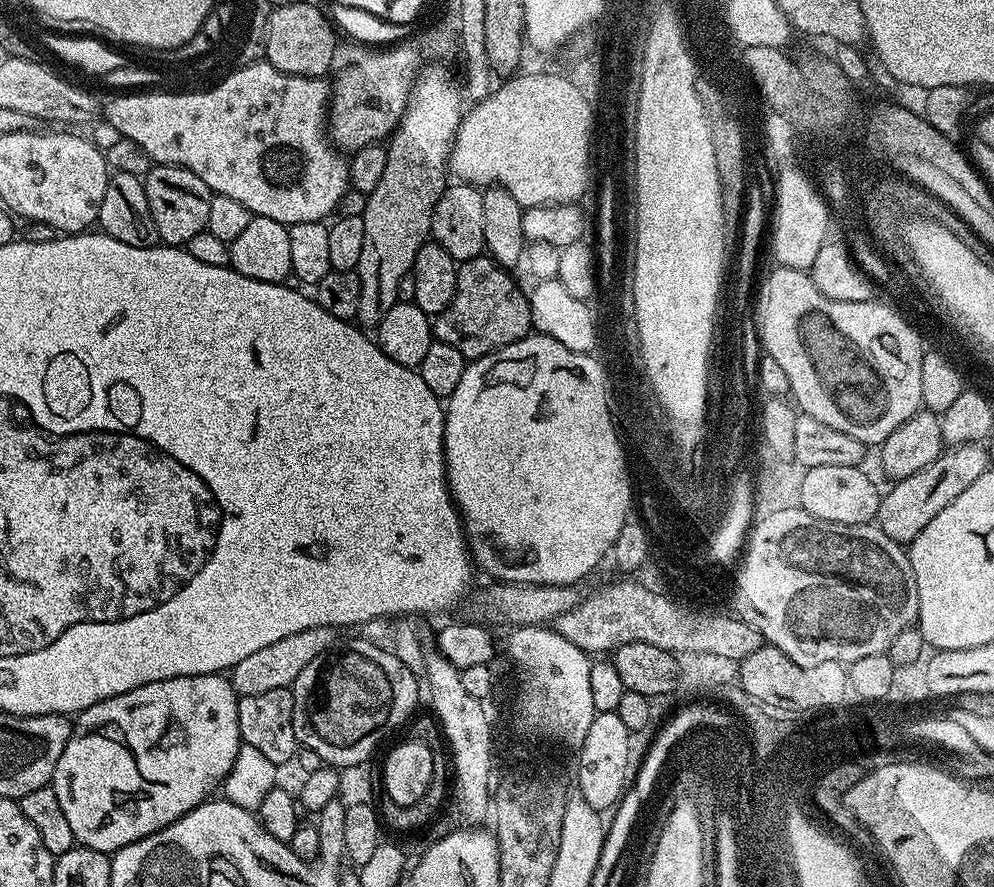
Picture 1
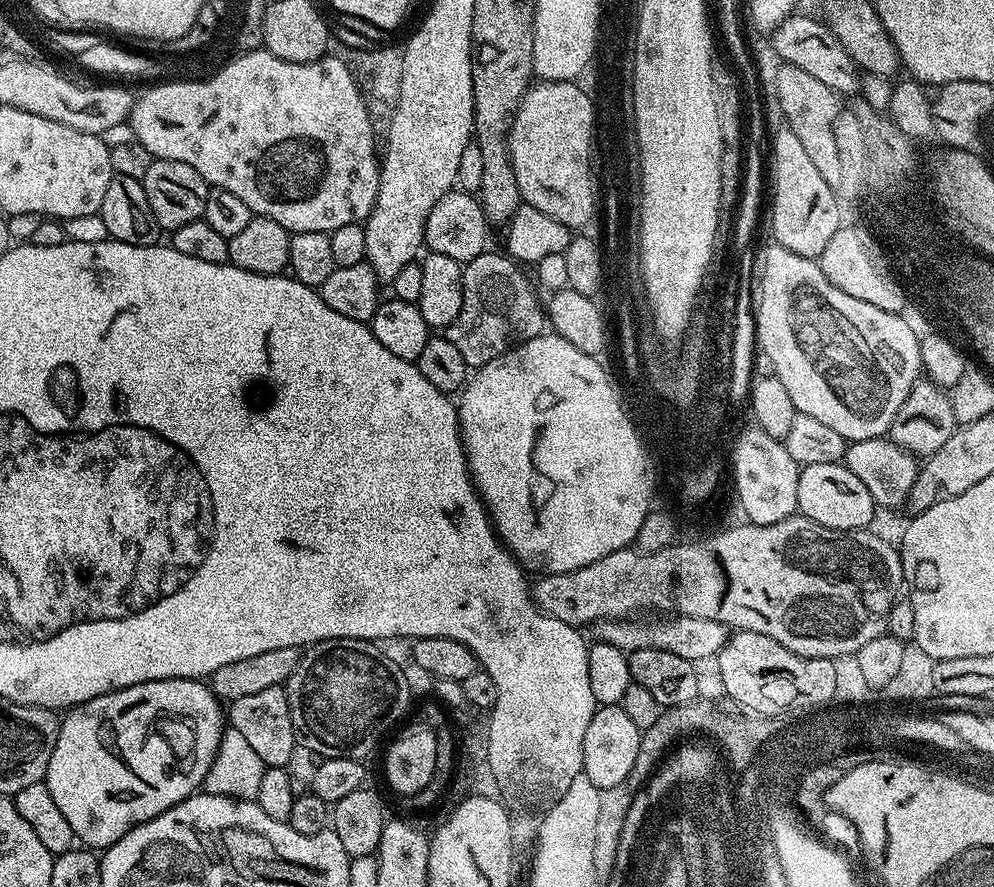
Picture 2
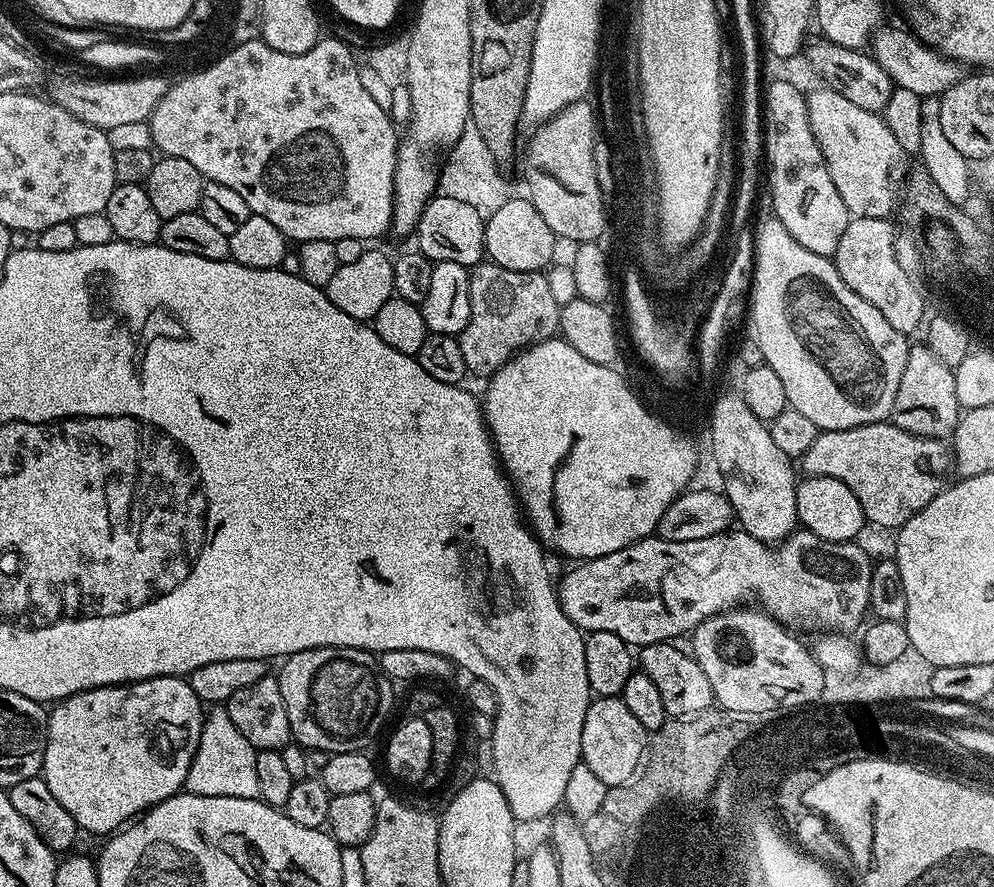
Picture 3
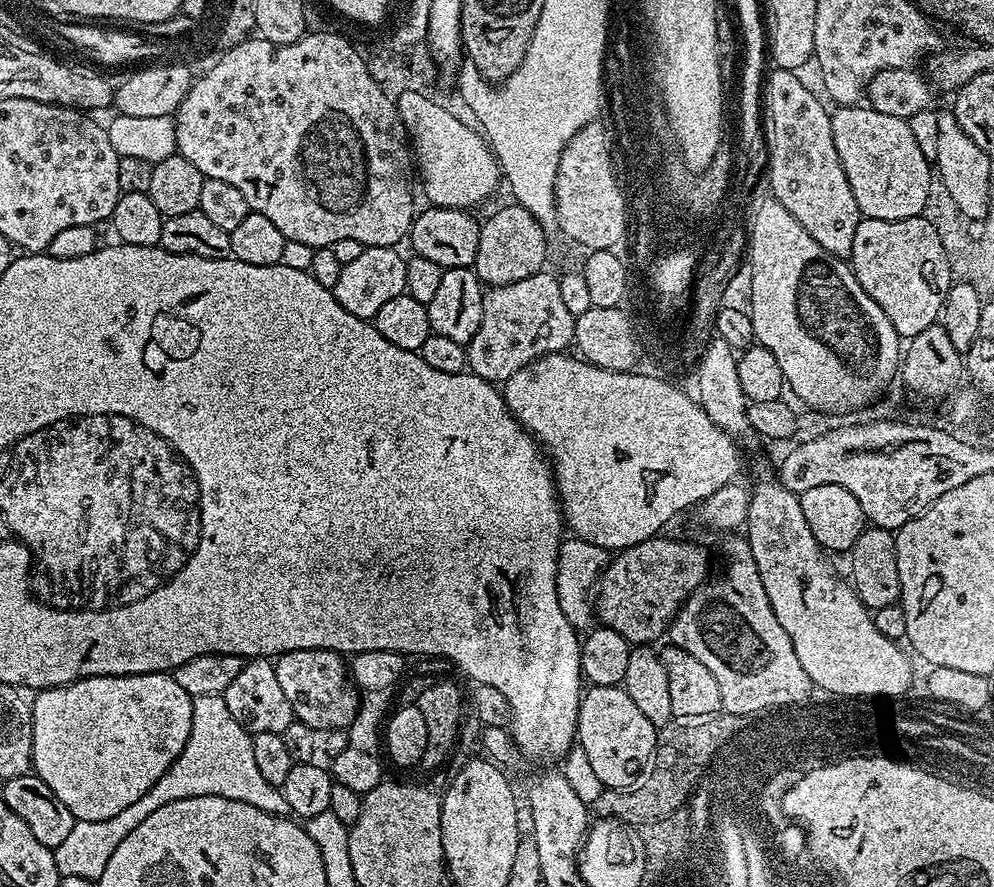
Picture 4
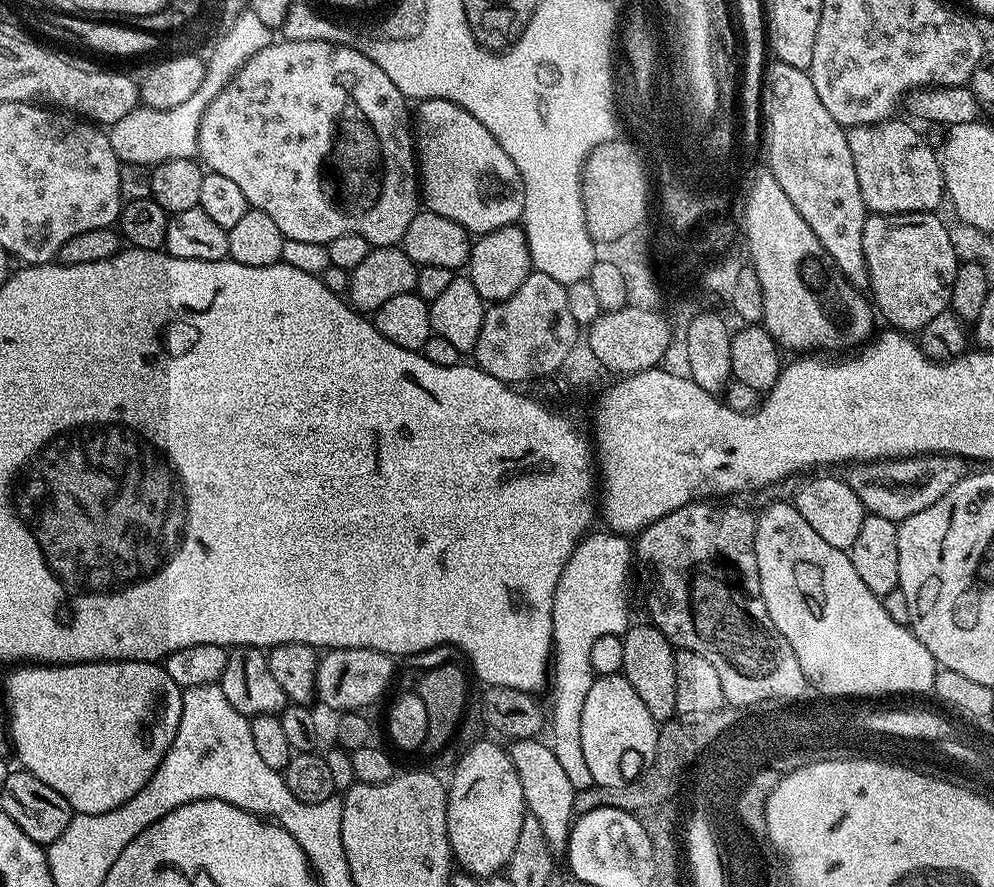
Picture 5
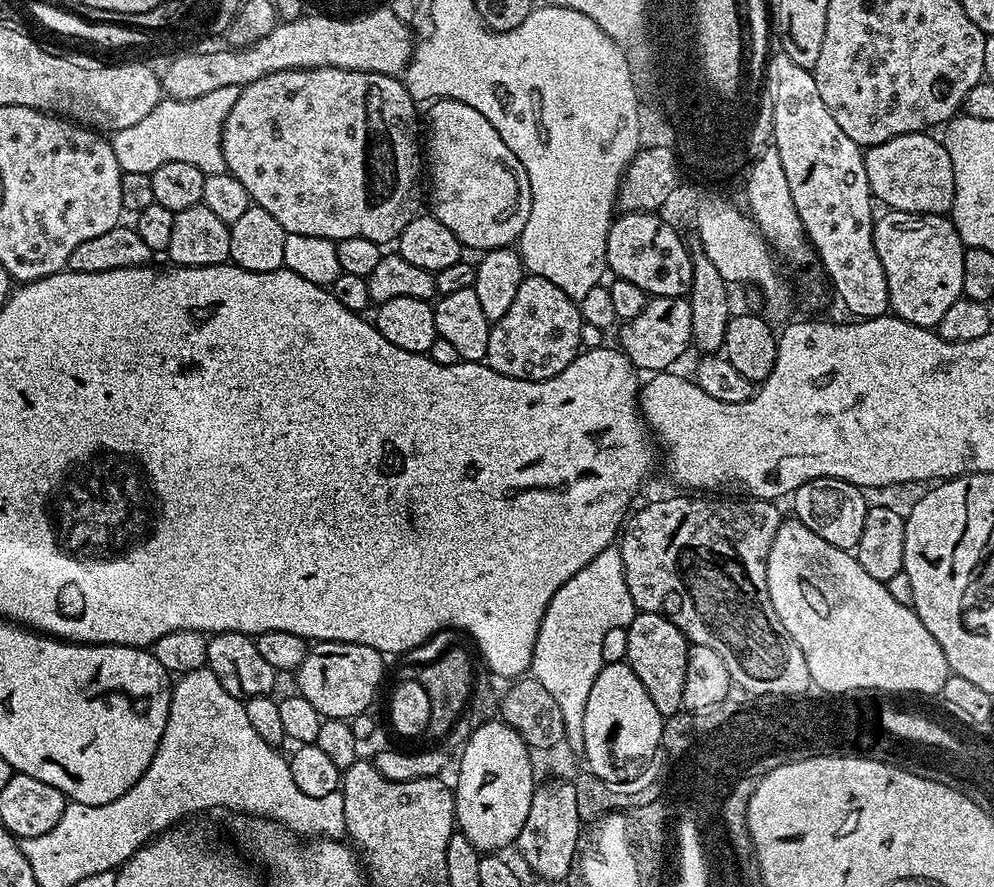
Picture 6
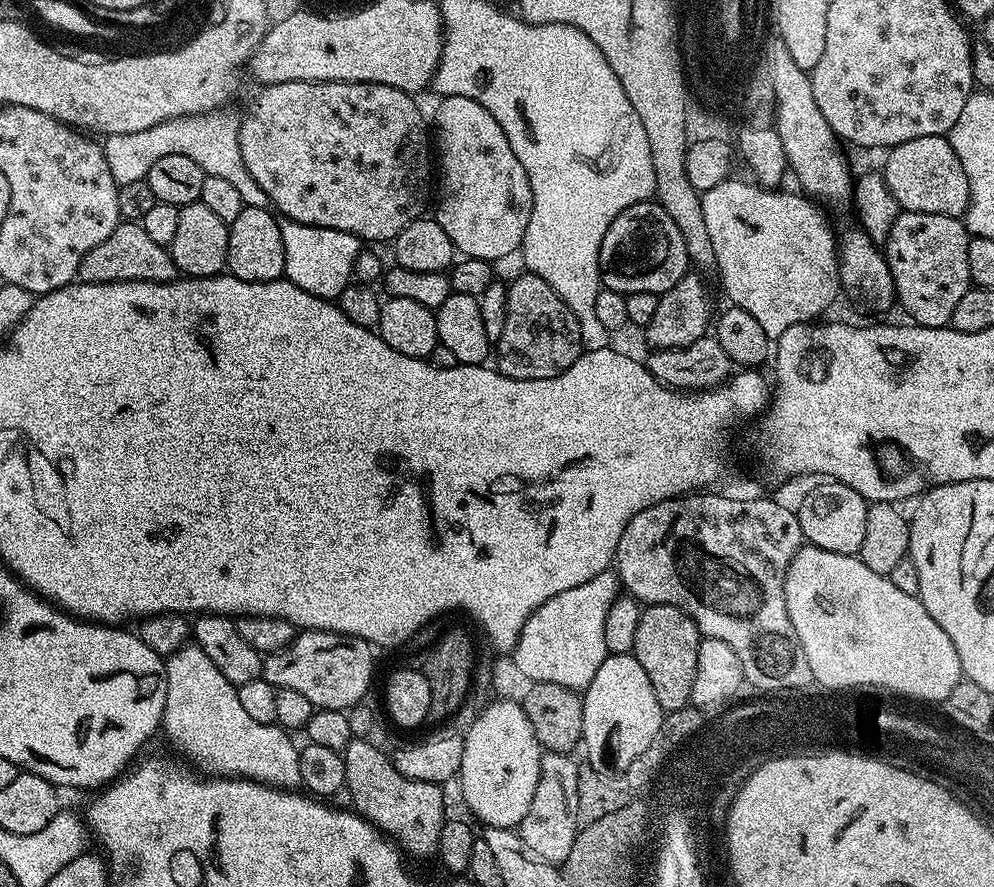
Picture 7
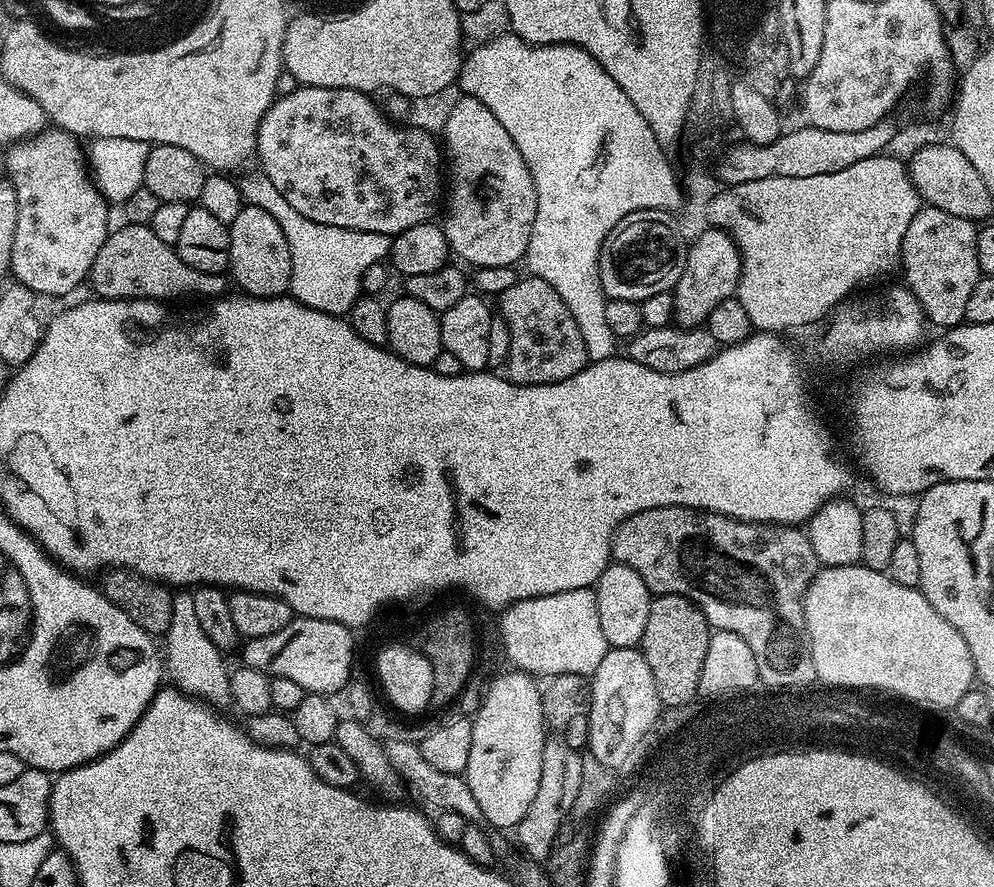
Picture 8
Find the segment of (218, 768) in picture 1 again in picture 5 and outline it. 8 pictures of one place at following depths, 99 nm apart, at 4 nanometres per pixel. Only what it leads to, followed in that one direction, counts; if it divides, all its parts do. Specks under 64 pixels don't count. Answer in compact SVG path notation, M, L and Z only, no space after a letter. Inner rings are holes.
M94 660L86 664L50 664L13 668L16 669L9 674L8 681L4 684L4 696L8 699L6 731L10 737L11 751L13 753L16 751L16 756L20 759L19 767L23 771L34 774L34 778L42 778L42 782L46 782L46 786L50 786L50 790L58 790L58 794L62 794L62 798L66 798L73 813L85 812L93 816L114 810L130 798L134 798L134 794L138 794L138 790L142 790L142 786L146 786L146 782L150 782L154 770L158 770L158 766L170 750L170 746L174 742L174 734L178 730L178 722L182 718L184 693L176 685L174 678L170 678L170 674L166 674L163 666L150 660Z

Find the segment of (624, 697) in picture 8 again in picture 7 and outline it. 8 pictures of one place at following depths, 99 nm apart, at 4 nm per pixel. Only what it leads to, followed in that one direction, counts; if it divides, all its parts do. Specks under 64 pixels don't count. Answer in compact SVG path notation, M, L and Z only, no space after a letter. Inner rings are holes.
M609 654L598 666L598 674L590 682L588 688L583 689L584 702L584 735L582 748L588 751L586 762L596 771L627 772L633 767L636 759L639 761L649 755L650 749L655 745L654 733L656 724L660 724L660 716L665 713L662 706L656 708L654 699L654 686L650 686L650 677L646 670L642 670L635 656L631 654Z

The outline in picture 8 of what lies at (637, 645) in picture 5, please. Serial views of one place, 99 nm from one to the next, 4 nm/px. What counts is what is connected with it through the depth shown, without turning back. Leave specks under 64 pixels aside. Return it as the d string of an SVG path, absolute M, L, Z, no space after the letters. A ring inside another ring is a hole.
M666 594L653 599L646 631L638 645L640 653L654 674L658 696L669 703L669 708L685 706L698 696L698 678L702 678L702 662L714 629L694 602L678 594Z

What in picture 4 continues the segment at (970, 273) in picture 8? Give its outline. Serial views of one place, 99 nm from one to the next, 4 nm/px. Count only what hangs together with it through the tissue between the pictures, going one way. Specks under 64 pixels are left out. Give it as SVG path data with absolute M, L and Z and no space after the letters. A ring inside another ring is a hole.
M922 215L902 218L900 221L861 219L858 230L854 230L850 267L858 286L862 286L865 294L874 298L878 306L882 306L886 318L890 318L894 330L901 338L922 334L926 326L939 321L944 295L954 283L950 262L947 261L947 252L943 249L941 239Z

